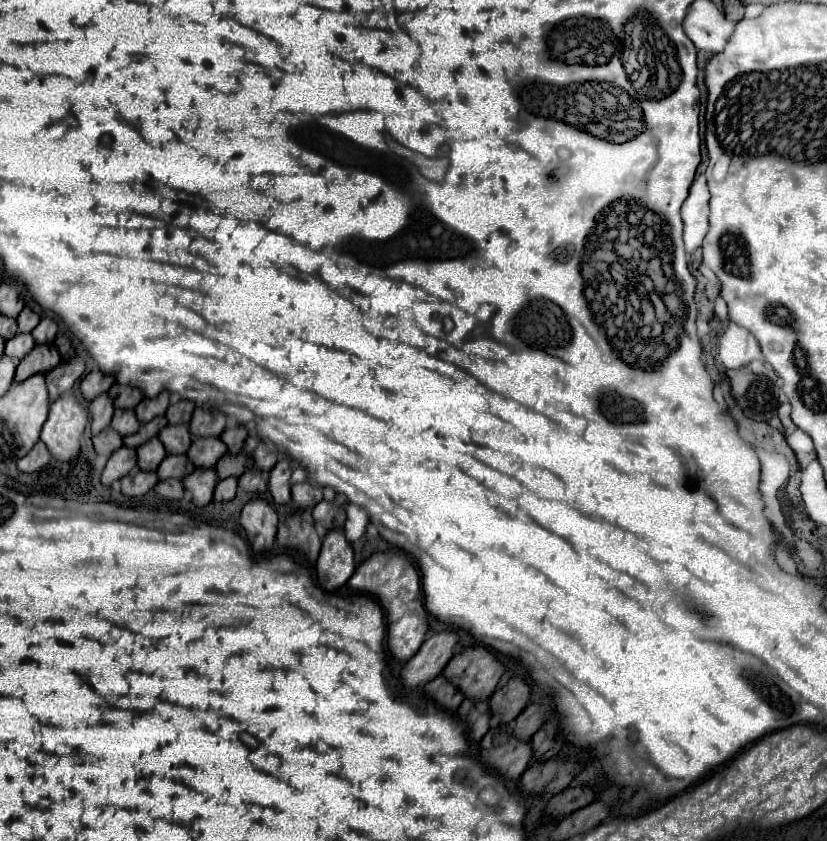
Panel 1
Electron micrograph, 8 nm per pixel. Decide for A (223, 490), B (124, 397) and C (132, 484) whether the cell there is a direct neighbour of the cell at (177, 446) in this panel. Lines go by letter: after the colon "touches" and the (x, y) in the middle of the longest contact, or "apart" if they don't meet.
A: apart
B: apart
C: apart

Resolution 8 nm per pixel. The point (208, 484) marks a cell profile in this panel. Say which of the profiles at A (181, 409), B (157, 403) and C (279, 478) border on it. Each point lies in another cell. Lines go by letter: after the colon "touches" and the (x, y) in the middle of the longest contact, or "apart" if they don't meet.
A: apart
B: apart
C: apart

